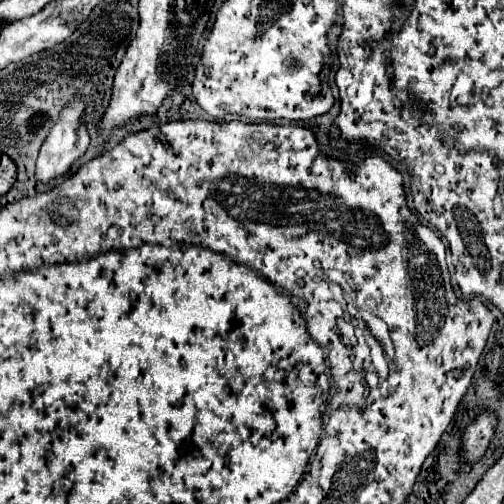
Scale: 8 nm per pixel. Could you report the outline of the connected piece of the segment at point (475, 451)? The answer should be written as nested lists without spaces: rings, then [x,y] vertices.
[[[482,413],[476,417],[476,423],[468,427],[464,433],[464,459],[474,463],[484,455],[484,447],[488,447],[488,439],[492,439],[492,431],[496,427],[496,417],[490,413]]]

